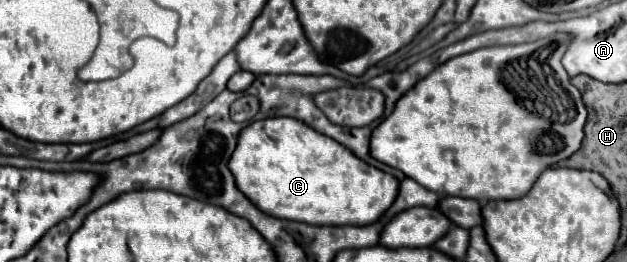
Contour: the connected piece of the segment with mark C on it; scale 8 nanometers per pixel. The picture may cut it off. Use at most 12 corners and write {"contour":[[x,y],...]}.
{"contour":[[293,117],[253,121],[231,171],[265,213],[369,225],[399,181]]}

